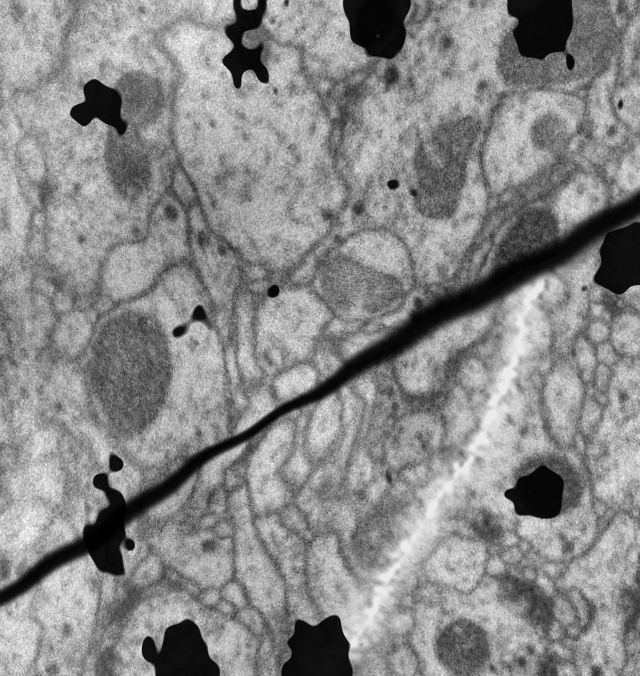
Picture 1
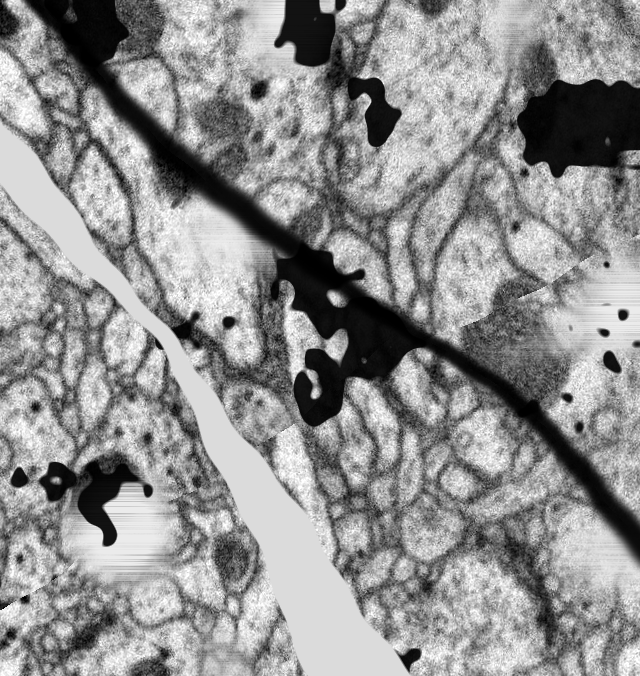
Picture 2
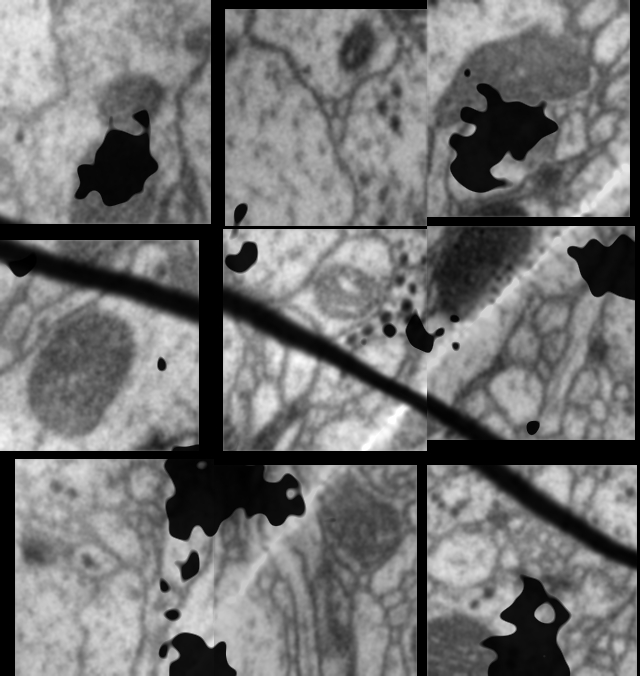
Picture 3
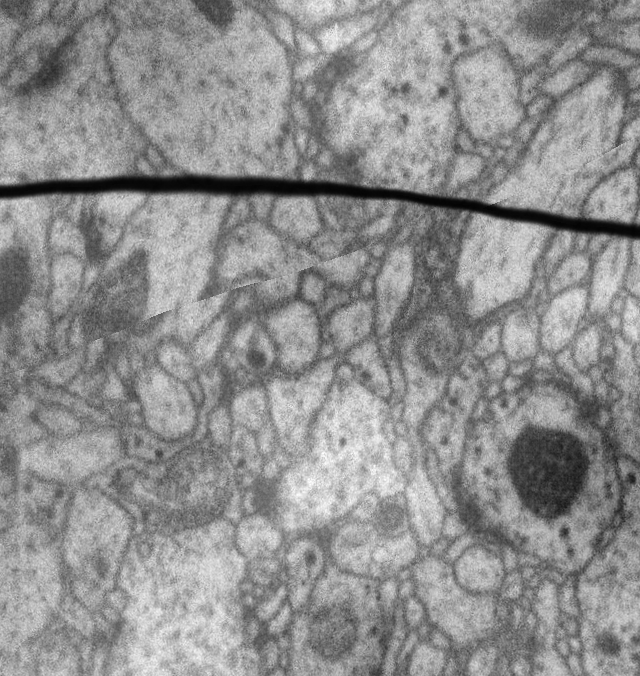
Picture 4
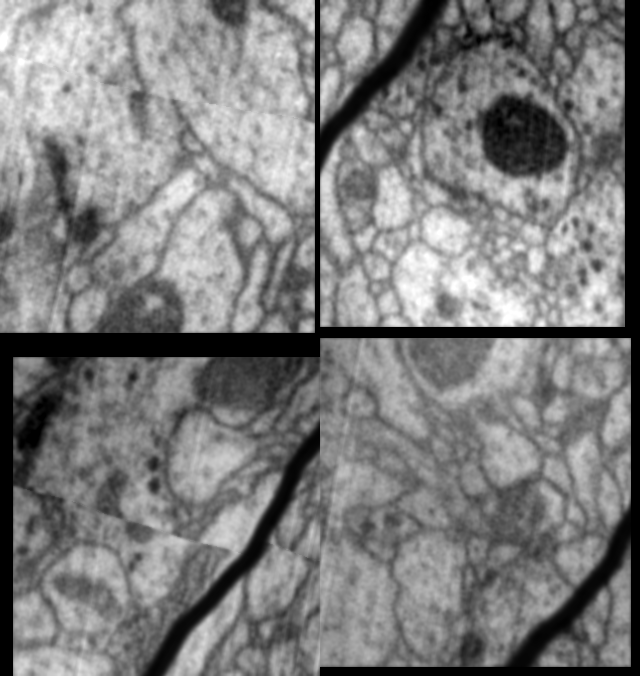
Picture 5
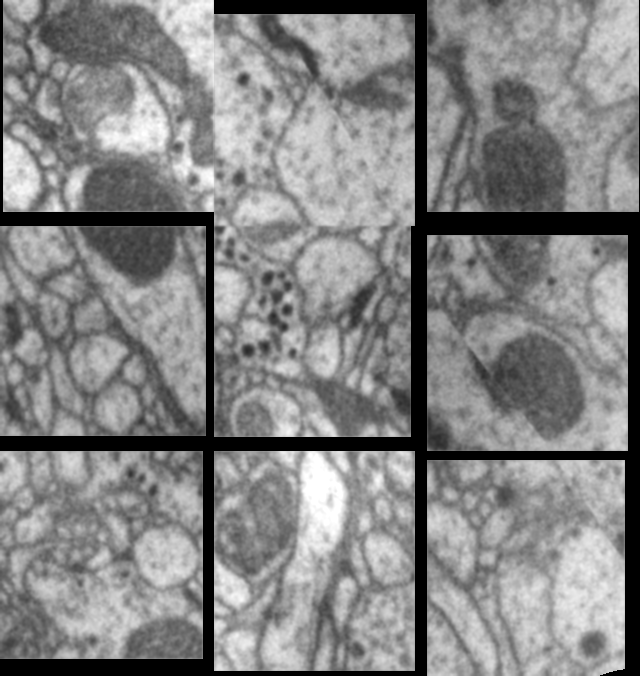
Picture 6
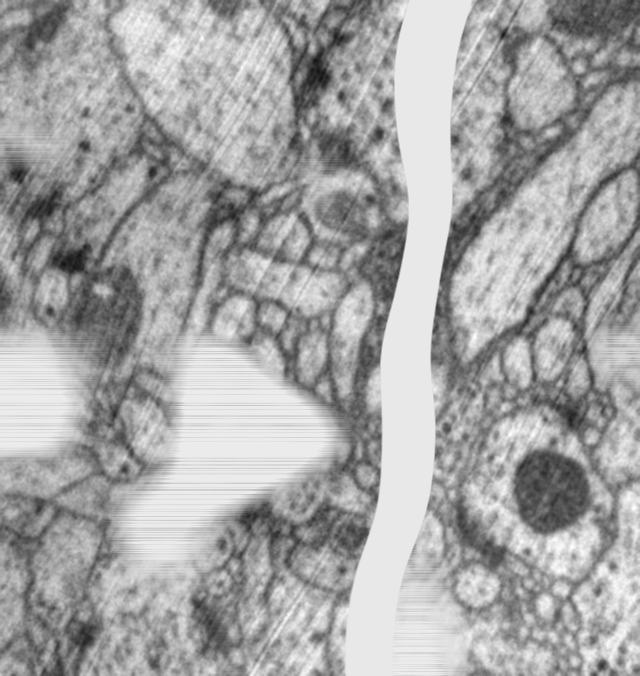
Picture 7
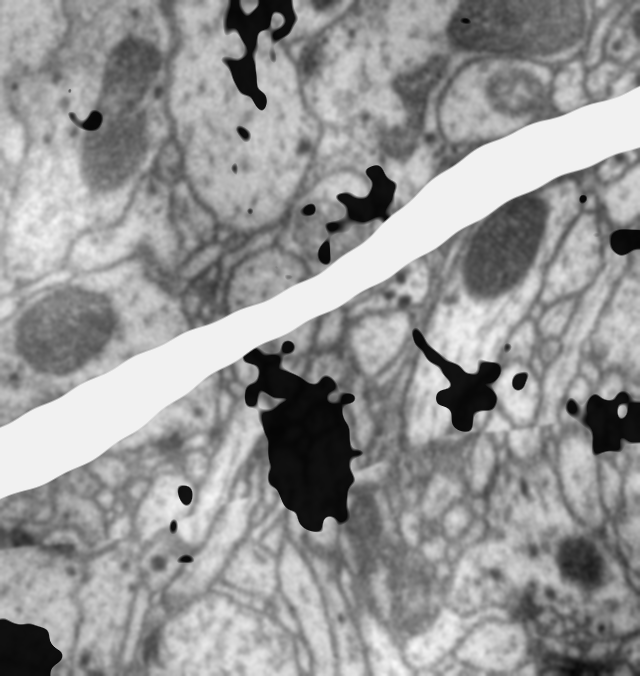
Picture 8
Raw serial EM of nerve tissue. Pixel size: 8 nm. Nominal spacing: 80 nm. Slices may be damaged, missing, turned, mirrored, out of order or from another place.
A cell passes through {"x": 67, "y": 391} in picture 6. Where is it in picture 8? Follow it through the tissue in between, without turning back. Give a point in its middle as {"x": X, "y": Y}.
{"x": 555, "y": 382}

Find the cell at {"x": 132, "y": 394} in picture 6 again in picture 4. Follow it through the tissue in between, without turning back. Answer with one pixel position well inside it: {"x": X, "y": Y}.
{"x": 522, "y": 331}

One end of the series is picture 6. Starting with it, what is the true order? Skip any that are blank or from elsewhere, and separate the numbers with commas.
6, 3, 8, 1, 2, 5, 7, 4

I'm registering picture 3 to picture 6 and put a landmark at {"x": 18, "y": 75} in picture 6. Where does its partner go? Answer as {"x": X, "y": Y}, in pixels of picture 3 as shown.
{"x": 602, "y": 117}

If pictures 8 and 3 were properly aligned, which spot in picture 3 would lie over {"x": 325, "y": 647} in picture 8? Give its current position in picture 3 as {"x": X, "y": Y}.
{"x": 310, "y": 611}

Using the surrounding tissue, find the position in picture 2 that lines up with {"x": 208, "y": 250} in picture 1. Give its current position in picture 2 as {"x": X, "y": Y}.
{"x": 441, "y": 216}

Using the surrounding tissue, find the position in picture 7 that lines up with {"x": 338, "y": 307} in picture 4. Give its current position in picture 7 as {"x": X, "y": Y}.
{"x": 298, "y": 326}

